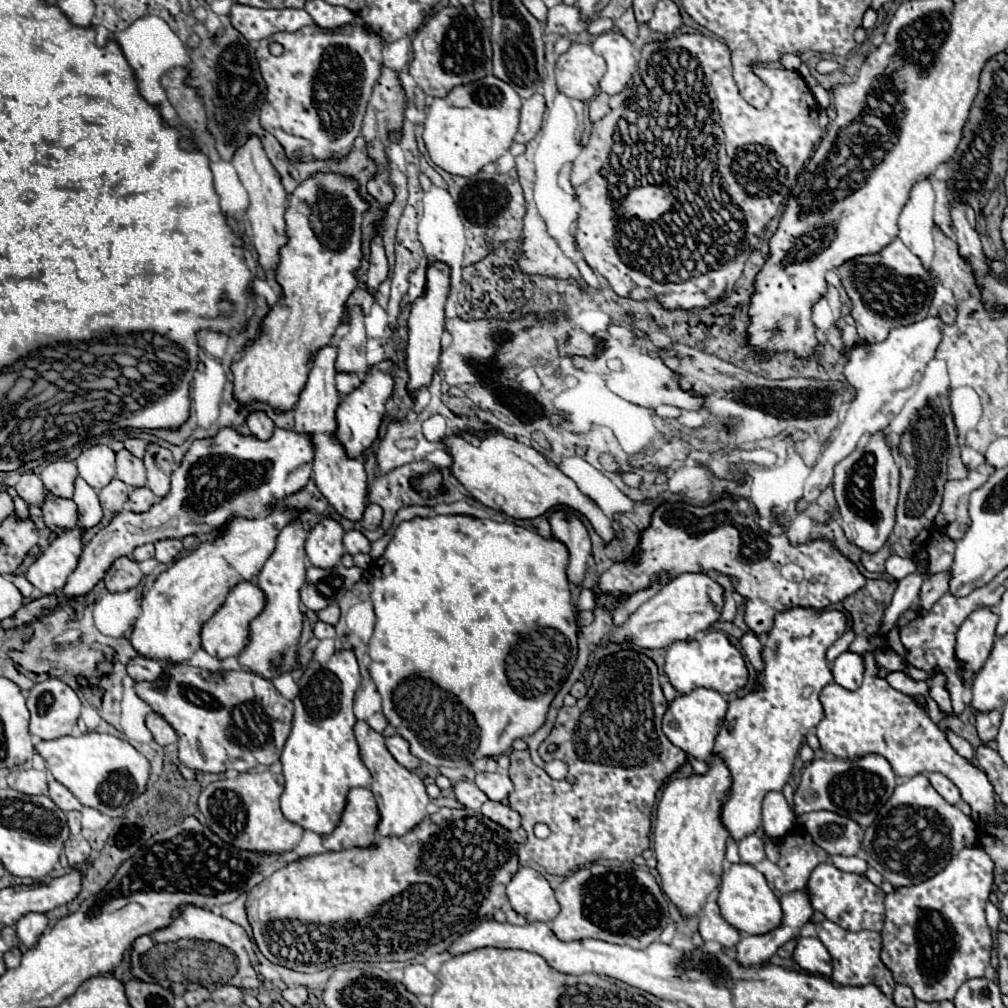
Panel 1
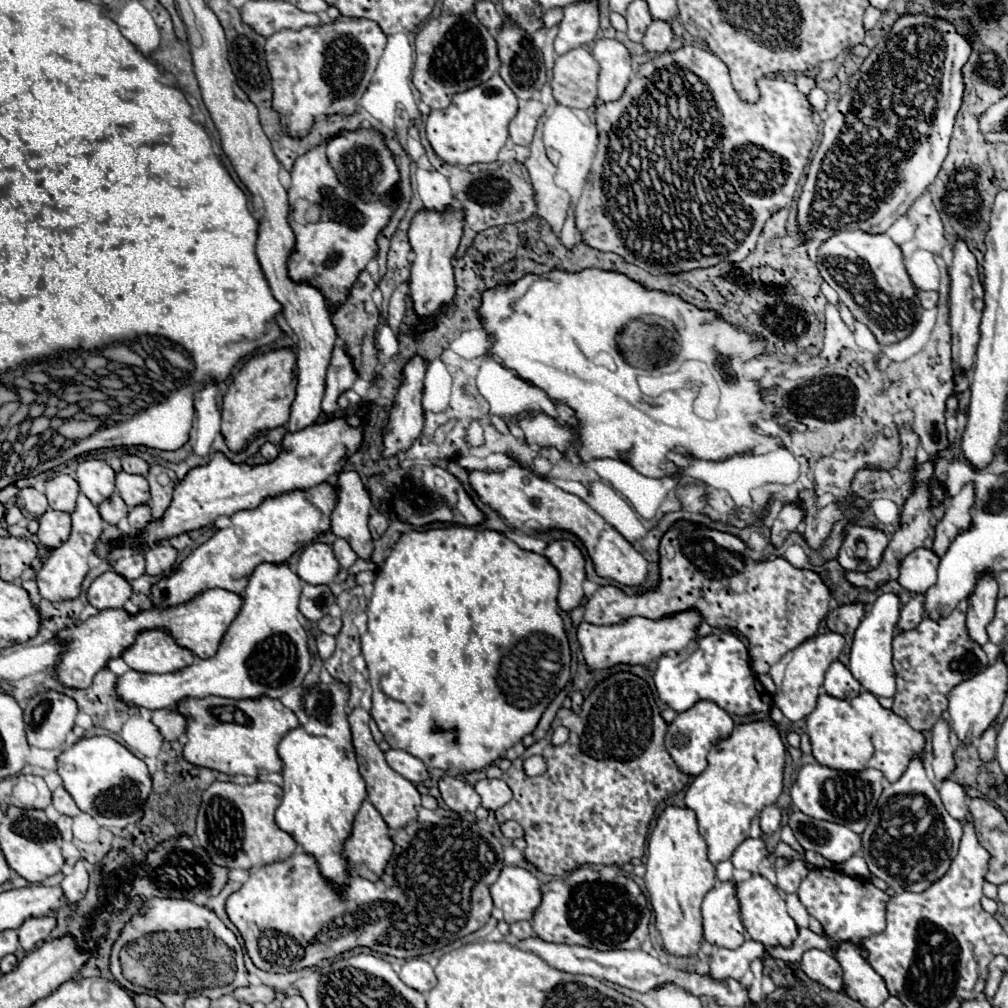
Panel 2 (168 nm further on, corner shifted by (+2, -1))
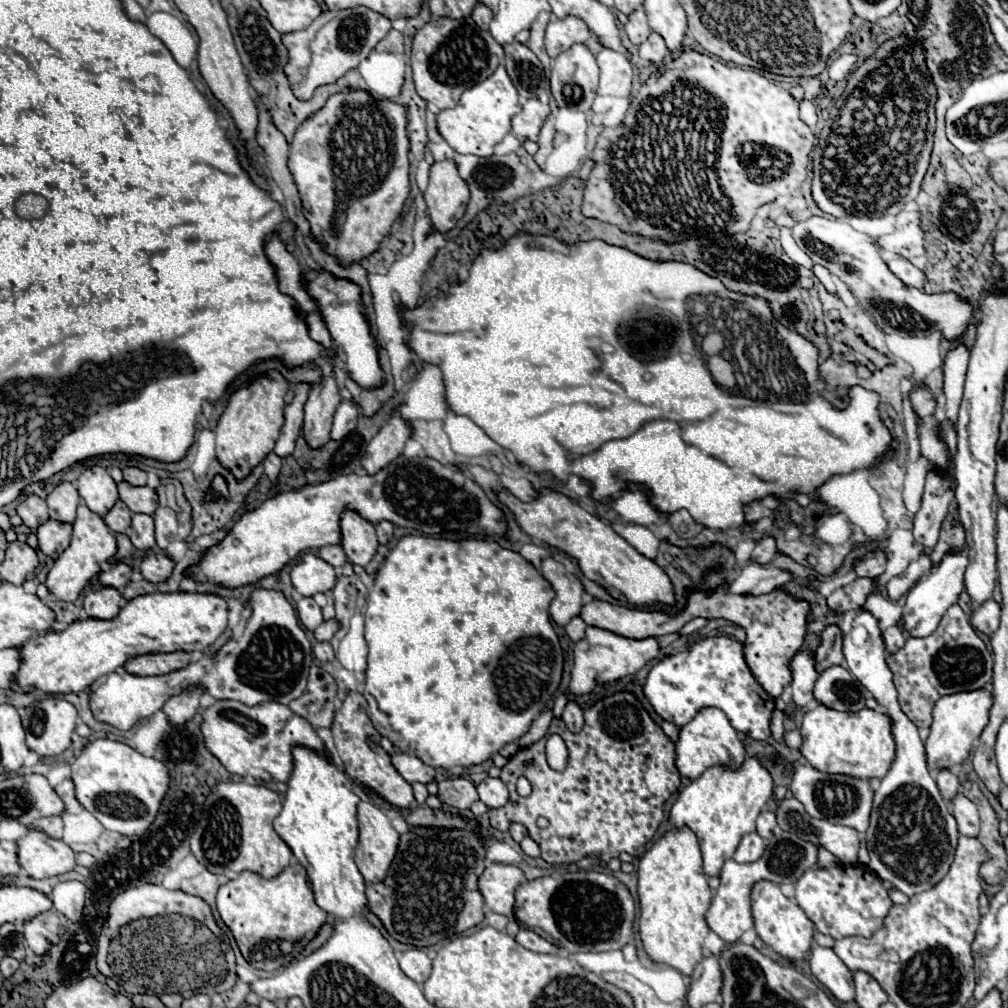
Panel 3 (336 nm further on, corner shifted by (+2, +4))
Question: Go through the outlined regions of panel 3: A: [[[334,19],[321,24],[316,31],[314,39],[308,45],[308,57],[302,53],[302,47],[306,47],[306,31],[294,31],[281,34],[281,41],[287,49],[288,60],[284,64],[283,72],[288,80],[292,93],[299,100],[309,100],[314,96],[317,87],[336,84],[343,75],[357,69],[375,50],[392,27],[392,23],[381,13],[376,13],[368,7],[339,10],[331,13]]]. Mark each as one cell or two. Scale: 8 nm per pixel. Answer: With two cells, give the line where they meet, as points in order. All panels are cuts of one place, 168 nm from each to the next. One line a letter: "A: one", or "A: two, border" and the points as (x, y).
A: one

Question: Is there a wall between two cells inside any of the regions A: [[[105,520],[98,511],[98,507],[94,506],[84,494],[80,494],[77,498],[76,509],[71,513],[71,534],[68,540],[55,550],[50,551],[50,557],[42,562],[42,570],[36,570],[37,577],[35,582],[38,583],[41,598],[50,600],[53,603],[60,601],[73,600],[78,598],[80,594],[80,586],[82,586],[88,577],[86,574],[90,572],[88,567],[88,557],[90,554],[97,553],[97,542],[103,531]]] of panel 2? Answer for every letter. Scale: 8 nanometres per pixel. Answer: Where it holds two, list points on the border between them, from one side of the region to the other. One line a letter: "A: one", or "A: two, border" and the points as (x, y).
A: one

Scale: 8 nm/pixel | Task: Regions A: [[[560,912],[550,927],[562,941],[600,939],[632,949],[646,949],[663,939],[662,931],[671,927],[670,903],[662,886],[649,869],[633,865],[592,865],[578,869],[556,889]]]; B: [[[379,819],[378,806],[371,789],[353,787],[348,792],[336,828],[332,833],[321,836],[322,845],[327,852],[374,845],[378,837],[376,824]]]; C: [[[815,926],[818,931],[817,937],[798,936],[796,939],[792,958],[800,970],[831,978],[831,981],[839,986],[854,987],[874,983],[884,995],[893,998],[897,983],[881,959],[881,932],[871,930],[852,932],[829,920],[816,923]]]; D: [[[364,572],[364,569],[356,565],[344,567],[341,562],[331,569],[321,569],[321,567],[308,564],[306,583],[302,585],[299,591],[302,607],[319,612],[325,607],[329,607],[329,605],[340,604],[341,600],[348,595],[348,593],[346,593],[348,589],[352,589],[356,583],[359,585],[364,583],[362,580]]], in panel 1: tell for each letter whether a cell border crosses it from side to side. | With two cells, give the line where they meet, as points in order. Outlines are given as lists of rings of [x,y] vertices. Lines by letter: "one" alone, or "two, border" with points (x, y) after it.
A: one
B: one
C: two, border (817, 936), (829, 954), (831, 977)
D: one

